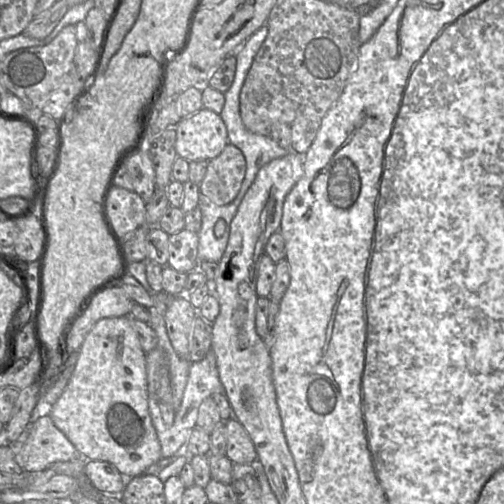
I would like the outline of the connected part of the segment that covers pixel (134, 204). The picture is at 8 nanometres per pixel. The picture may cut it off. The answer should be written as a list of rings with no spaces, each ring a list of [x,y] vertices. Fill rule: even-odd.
[[[111,185],[106,194],[106,211],[115,231],[127,238],[146,224],[147,203],[134,191]]]

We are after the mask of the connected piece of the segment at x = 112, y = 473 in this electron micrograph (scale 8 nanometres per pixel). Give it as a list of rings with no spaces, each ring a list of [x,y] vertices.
[[[85,460],[84,474],[98,491],[107,495],[119,495],[127,482],[114,465],[104,461]]]

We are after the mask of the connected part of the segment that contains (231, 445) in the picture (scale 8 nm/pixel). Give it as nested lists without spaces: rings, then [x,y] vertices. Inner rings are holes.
[[[236,419],[226,421],[226,457],[234,464],[256,463],[257,460],[252,440]]]

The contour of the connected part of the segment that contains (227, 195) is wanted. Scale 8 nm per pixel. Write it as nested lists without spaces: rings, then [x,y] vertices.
[[[227,144],[217,157],[208,161],[205,176],[199,183],[200,194],[214,204],[229,204],[239,193],[245,173],[243,153],[236,146]]]

